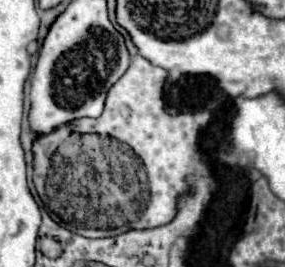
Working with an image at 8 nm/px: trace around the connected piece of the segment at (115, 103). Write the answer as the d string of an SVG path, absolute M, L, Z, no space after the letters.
M134 55L128 71L108 91L104 113L98 119L76 119L46 135L36 137L36 141L32 143L34 175L44 175L46 179L46 171L50 167L50 155L72 131L98 133L98 135L110 133L112 137L116 137L118 141L124 141L126 145L134 149L134 153L142 159L148 173L150 203L146 211L140 215L140 219L134 221L134 227L130 225L130 229L152 229L172 221L176 215L176 197L186 189L184 177L188 173L196 173L196 169L204 165L204 157L198 149L200 125L196 123L194 115L172 117L164 111L164 101L162 101L164 79L166 79L164 69L150 65L150 61L146 61L142 55Z

